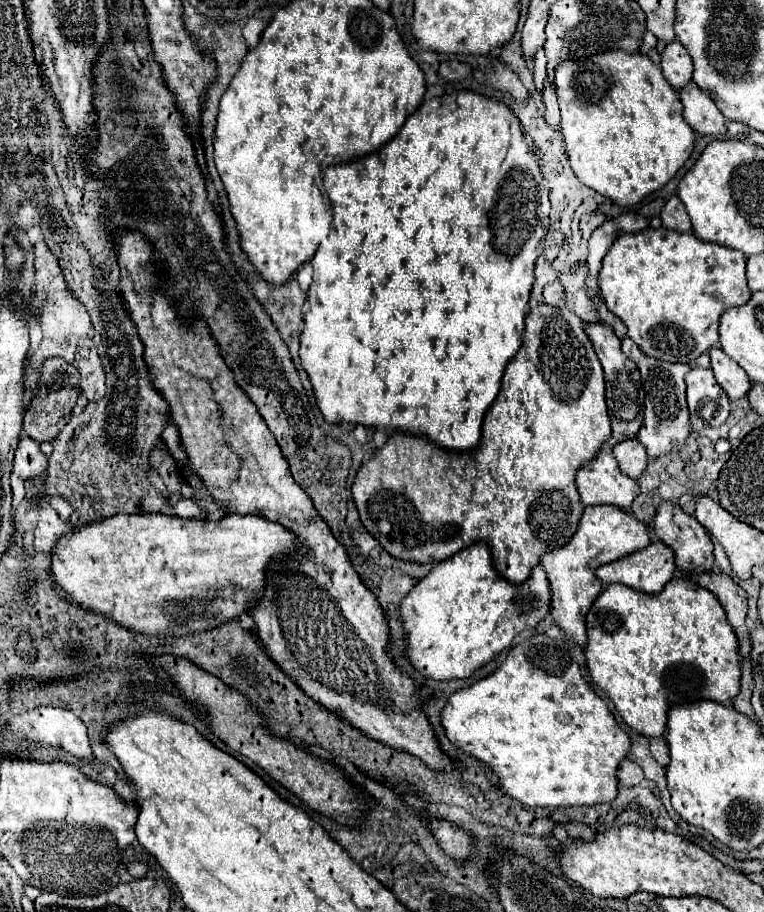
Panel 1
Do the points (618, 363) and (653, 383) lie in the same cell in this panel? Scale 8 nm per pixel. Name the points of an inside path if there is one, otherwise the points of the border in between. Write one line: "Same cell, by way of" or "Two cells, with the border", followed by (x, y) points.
Two cells, with the border (621, 340), (622, 353), (638, 366), (645, 391), (644, 422), (636, 438)

